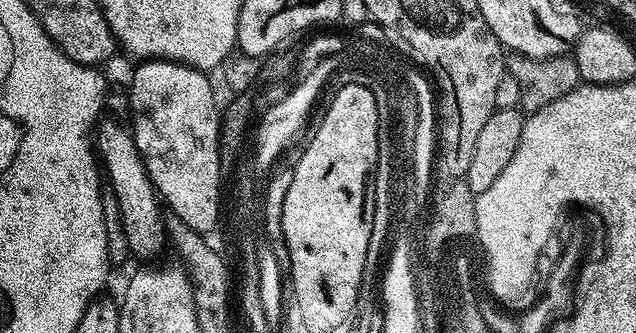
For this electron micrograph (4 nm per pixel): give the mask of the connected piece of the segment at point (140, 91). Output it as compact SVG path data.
M150 58L144 59L143 64L131 76L131 112L135 117L129 120L130 127L135 134L135 141L137 142L137 150L143 155L143 161L147 167L149 178L153 182L156 192L159 193L162 203L175 211L175 216L180 221L180 225L186 226L193 232L200 234L207 234L207 231L219 224L221 220L221 183L219 174L219 139L220 139L220 125L221 125L221 108L215 105L215 92L211 89L211 80L206 71L191 68L187 64L177 64L174 60L152 60Z

